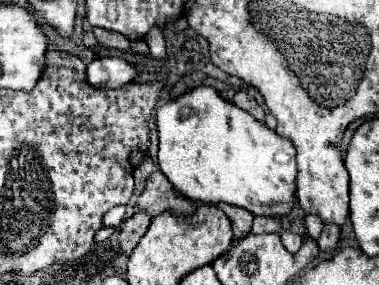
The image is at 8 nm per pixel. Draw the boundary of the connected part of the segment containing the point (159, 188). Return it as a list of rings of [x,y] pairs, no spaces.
[[[154,172],[146,180],[146,188],[144,188],[142,196],[138,198],[136,210],[140,210],[140,208],[148,210],[152,216],[158,216],[164,210],[184,216],[184,214],[192,214],[196,210],[196,204],[182,196],[176,196],[168,178],[162,172]]]

